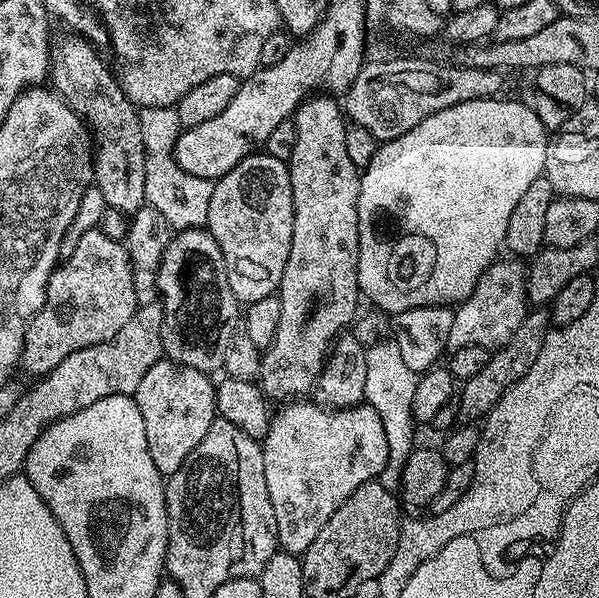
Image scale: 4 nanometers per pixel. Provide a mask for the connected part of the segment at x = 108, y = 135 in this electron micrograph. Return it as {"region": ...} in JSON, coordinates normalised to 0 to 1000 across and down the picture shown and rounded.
{"region":[[[120,64],[127,67],[100,67],[85,75],[83,80],[83,140],[90,149],[95,161],[100,162],[102,167],[107,169],[109,174],[114,176],[115,181],[120,182],[122,187],[127,189],[129,194],[134,196],[135,201],[140,202],[147,211],[149,222],[154,229],[154,237],[157,242],[157,259],[154,263],[154,291],[157,296],[157,311],[164,318],[170,318],[170,331],[177,331],[177,338],[180,339],[182,348],[189,348],[190,351],[204,351],[210,358],[222,358],[234,346],[240,344],[242,339],[242,263],[239,258],[239,241],[237,241],[237,226],[235,226],[235,212],[232,209],[232,194],[234,189],[225,174],[219,174],[210,164],[210,157],[204,151],[199,139],[194,135],[194,129],[190,125],[189,115],[185,112],[180,114],[174,109],[174,100],[165,94],[162,82],[155,79],[149,69],[139,64]]]}

